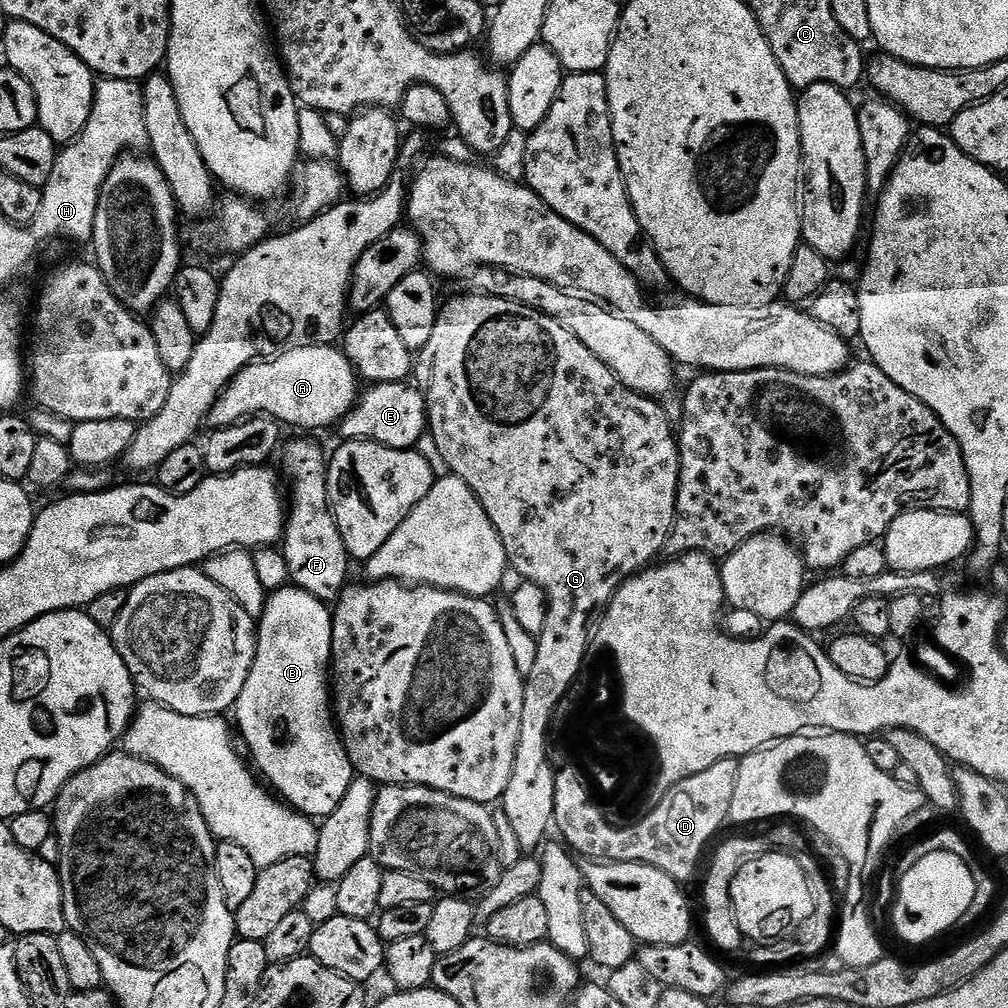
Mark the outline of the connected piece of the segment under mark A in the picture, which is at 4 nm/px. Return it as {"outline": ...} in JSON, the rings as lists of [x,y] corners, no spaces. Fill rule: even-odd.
{"outline":[[[301,344],[284,351],[289,352],[284,352],[273,360],[261,359],[255,364],[247,364],[225,386],[208,410],[206,424],[209,429],[228,428],[231,424],[238,424],[254,416],[271,416],[273,420],[280,421],[281,425],[288,427],[289,424],[292,428],[328,428],[331,424],[332,427],[339,425],[358,399],[358,377],[348,357],[339,347],[331,344]]]}

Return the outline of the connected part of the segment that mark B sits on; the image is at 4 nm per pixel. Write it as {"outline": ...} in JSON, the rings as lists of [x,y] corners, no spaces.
{"outline":[[[295,586],[280,588],[271,593],[264,603],[263,614],[258,618],[256,657],[252,663],[252,673],[246,678],[246,686],[242,686],[242,694],[236,699],[234,709],[236,720],[240,723],[240,732],[252,751],[251,763],[258,772],[260,767],[259,775],[295,811],[302,812],[309,818],[329,816],[338,802],[346,798],[346,790],[354,778],[348,751],[344,749],[344,741],[334,719],[334,700],[330,695],[332,613],[333,609],[325,601],[314,598],[314,594],[306,594],[306,590]]]}

